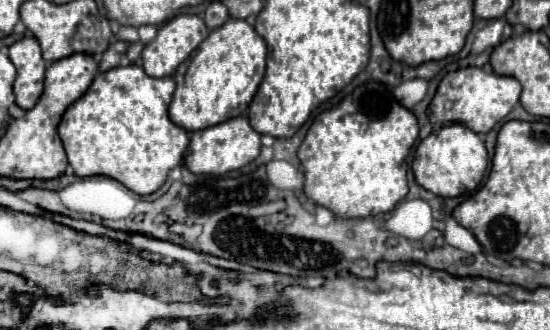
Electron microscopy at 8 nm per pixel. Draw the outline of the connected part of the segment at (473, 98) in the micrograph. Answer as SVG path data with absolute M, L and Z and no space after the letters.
M468 66L456 72L450 72L442 78L436 96L428 106L428 118L436 126L448 126L454 122L466 124L478 134L490 132L506 114L514 108L520 98L520 82L512 76L486 74L482 68Z

